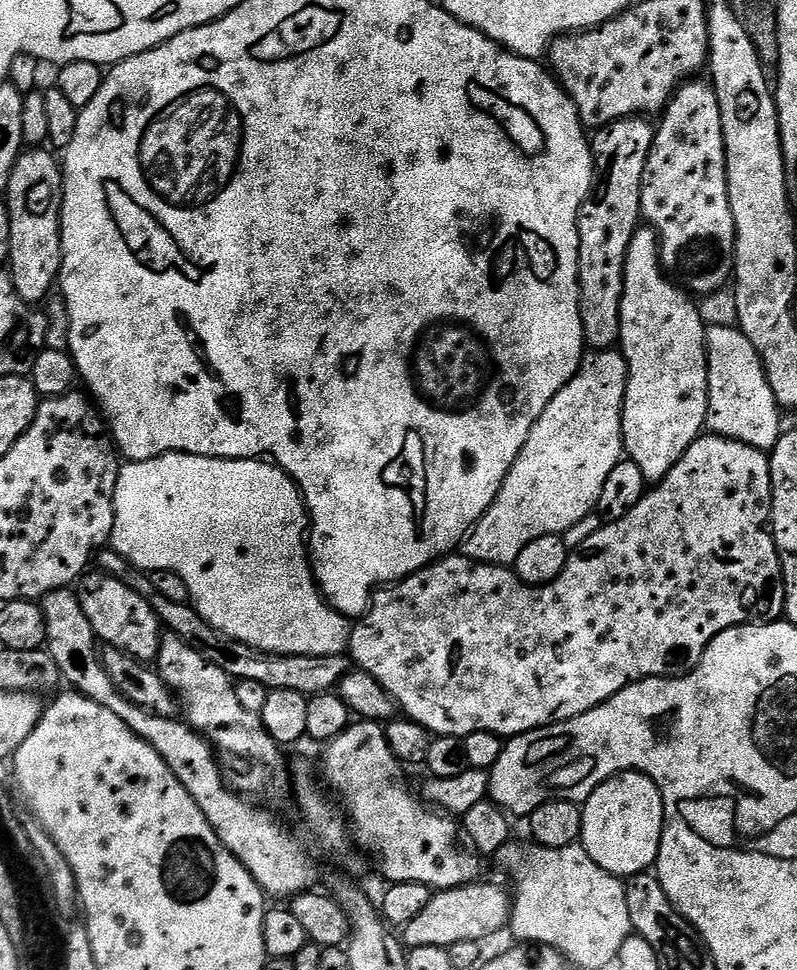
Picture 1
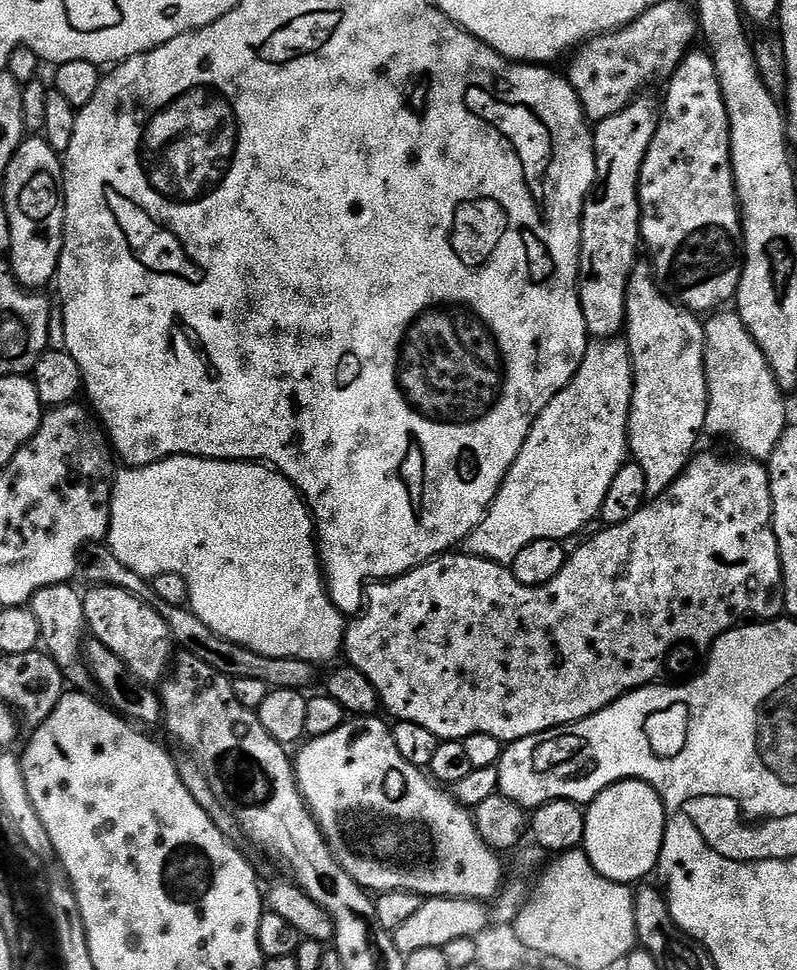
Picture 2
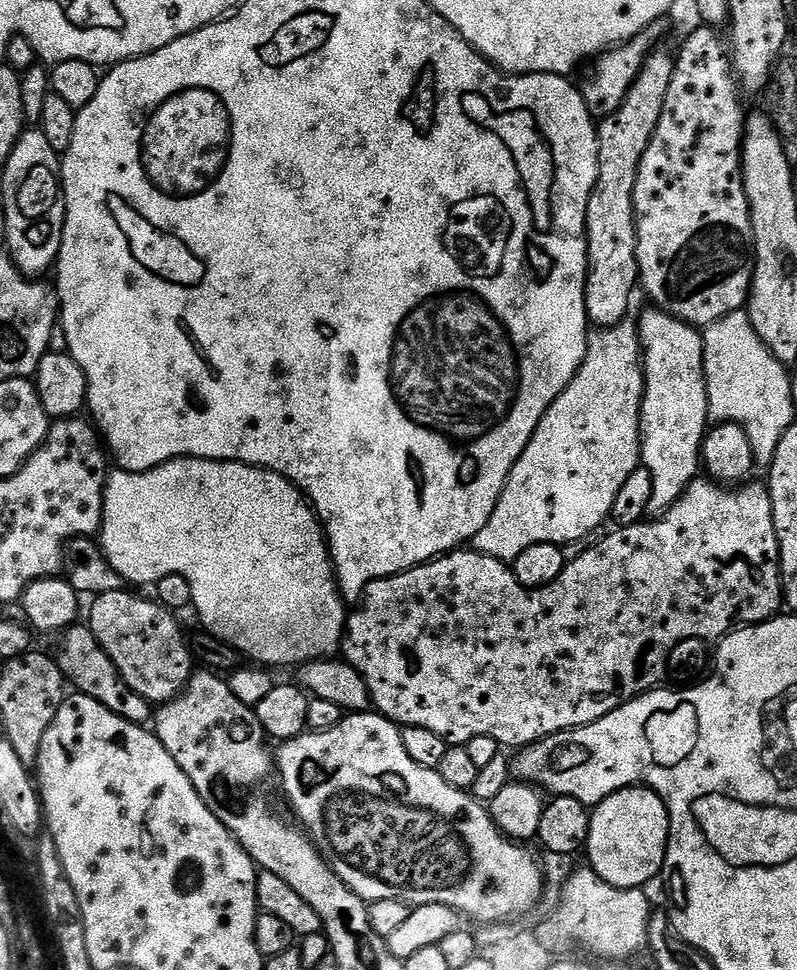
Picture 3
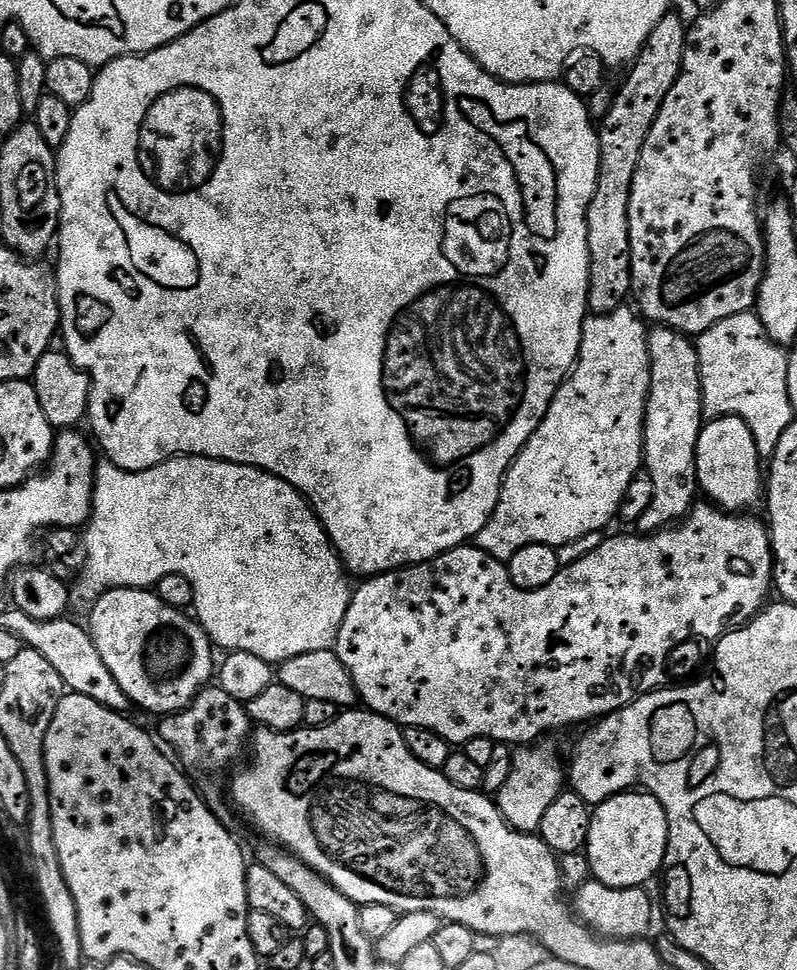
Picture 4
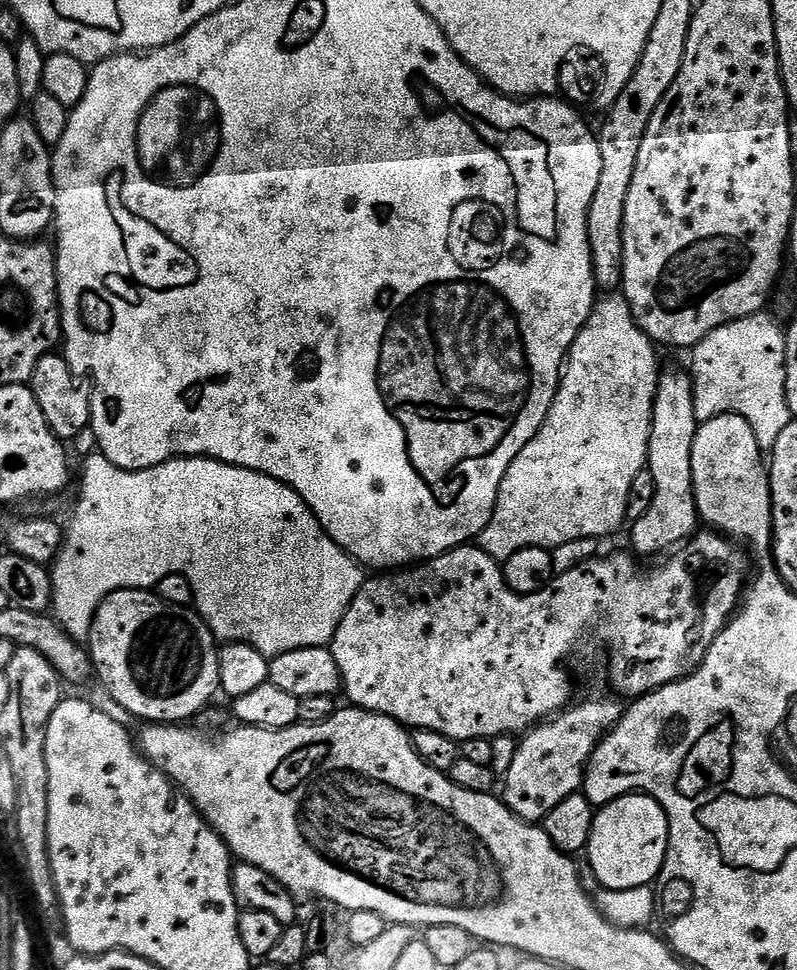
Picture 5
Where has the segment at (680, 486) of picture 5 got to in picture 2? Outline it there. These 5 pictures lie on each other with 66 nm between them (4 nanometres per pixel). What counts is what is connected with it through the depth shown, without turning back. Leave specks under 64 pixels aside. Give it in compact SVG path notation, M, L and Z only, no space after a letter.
M637 263L632 269L632 277L628 280L628 297L626 298L626 343L628 353L632 356L632 408L628 411L628 451L631 459L638 466L642 466L642 474L646 474L646 490L648 496L655 498L660 496L668 487L684 474L684 467L692 459L697 451L696 443L704 432L704 423L708 413L708 379L704 369L704 326L701 317L695 312L689 312L680 304L664 295L656 285L651 267L647 263Z

